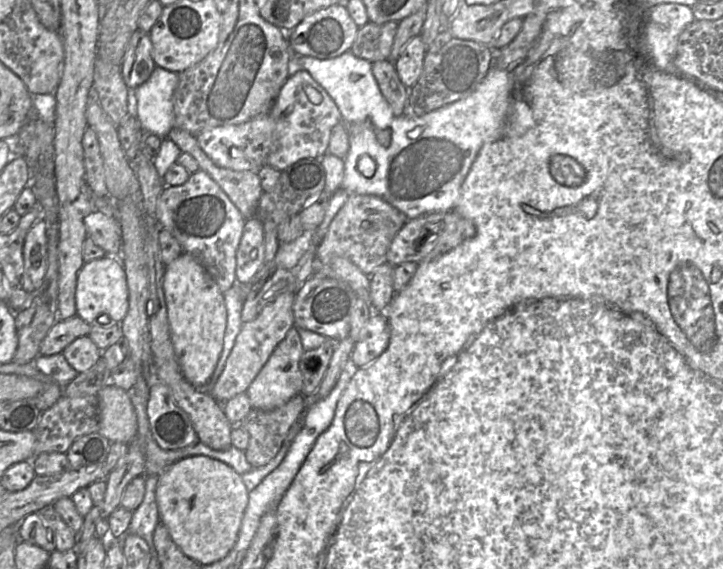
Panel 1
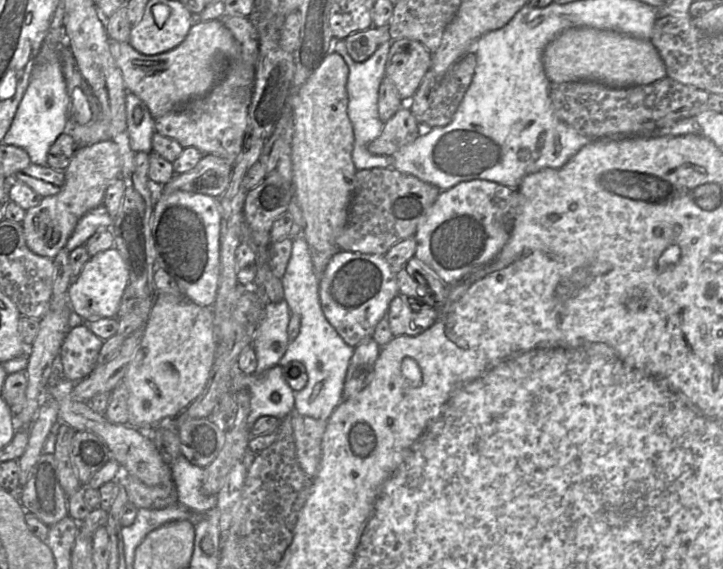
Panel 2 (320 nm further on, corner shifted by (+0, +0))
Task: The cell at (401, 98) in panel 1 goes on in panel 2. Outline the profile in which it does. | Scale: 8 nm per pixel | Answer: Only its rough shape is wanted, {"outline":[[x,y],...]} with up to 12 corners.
{"outline":[[406,103],[367,145],[390,156],[413,142],[422,125]]}

